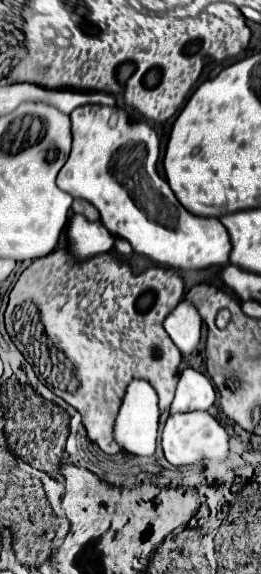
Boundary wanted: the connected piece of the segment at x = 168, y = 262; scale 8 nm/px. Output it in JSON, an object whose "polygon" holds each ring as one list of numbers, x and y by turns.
{"polygon":[[79,106,71,112,71,124,73,124,73,148,71,148,71,154,65,162,65,166,59,170,59,176,57,176,57,186,61,190,65,190,67,194,71,194,73,198,83,198,87,202,91,202,99,214,101,214,101,222,103,226,111,232,111,236,119,236,119,238,125,238,133,250,137,254,143,254,147,258,151,258,153,262,161,264,161,266,167,266,167,268,173,268,173,270,201,270,201,268,207,268,207,266,223,266,229,262,229,252,231,252,231,242,229,242,229,236,227,236,227,230,223,228,223,224,217,220,217,218,199,218,199,216,193,216,191,212,187,212,179,200,175,198,173,190,169,188,169,184,157,174,157,160,159,160,159,138,155,134,155,130,141,118,135,118,131,116,127,110,119,108,119,106]]}

